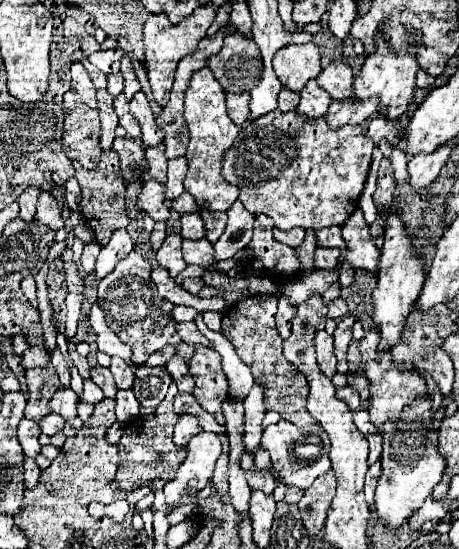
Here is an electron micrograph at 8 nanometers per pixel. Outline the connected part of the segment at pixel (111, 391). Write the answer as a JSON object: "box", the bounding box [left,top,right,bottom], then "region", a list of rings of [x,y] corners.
{"box":[91,365,117,397],"region":[[[101,365],[93,367],[93,369],[91,369],[91,381],[97,383],[97,385],[103,389],[105,397],[115,397],[117,387],[115,387],[113,375],[111,375],[111,371],[109,371],[107,367],[101,367]]]}

